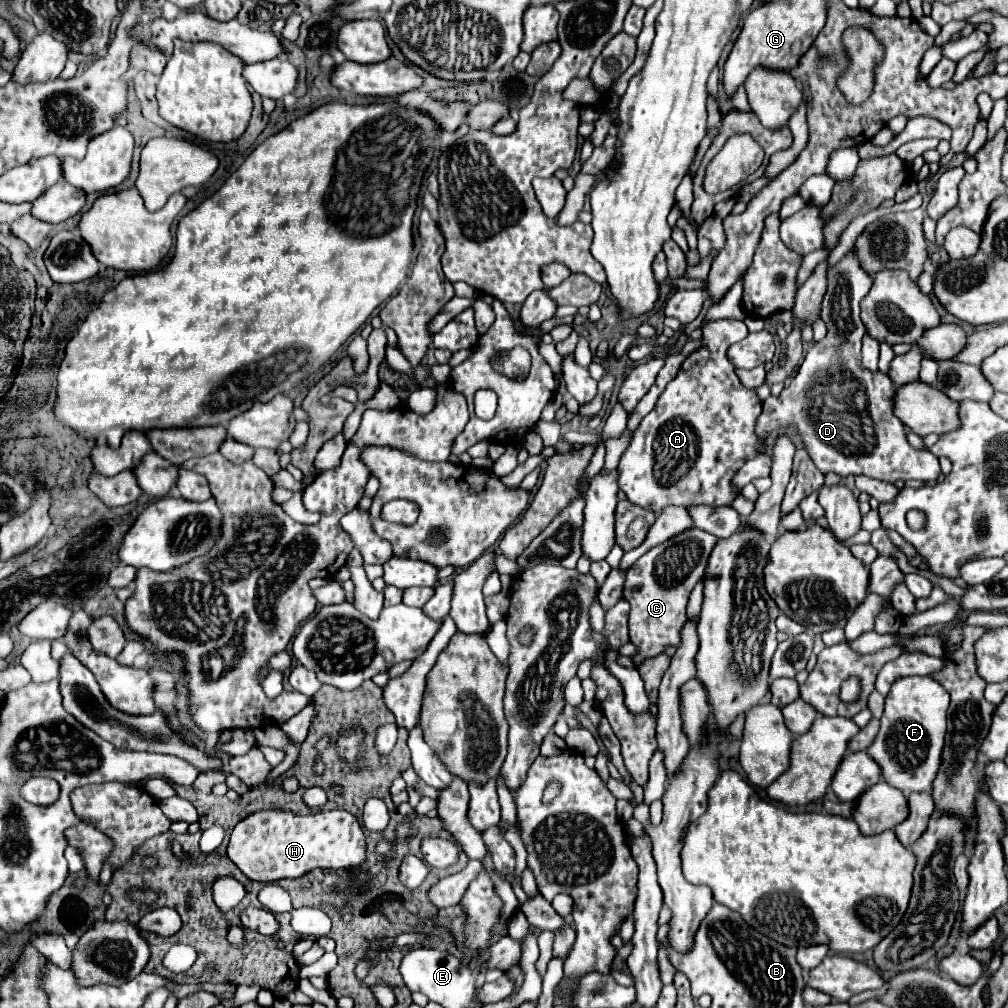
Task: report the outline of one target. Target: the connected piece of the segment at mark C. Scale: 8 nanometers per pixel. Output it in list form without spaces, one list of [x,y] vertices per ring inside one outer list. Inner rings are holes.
[[[693,526],[667,542],[651,548],[645,552],[625,574],[623,584],[623,598],[631,604],[629,614],[629,640],[637,648],[637,654],[631,656],[633,664],[639,666],[643,660],[659,656],[665,652],[667,646],[679,646],[681,642],[681,628],[687,622],[685,606],[689,600],[691,590],[701,580],[707,558],[715,546],[717,538],[701,528]],[[657,568],[659,576],[657,576]]]

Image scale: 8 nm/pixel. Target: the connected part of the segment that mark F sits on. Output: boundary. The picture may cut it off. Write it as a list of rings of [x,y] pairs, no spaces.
[[[905,676],[899,678],[887,698],[881,718],[881,730],[875,744],[867,750],[871,758],[881,766],[883,778],[907,792],[929,792],[941,766],[943,742],[945,742],[945,712],[949,696],[941,684],[935,684],[929,676]]]

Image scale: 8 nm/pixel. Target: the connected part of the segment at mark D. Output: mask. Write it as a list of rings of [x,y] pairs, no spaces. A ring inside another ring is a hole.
[[[849,252],[835,268],[829,268],[827,272],[827,292],[823,296],[823,310],[821,318],[825,320],[829,332],[827,336],[815,344],[815,348],[809,348],[797,376],[787,384],[787,388],[775,398],[769,396],[763,402],[763,412],[757,418],[755,434],[765,438],[771,432],[777,432],[781,428],[793,430],[795,426],[801,426],[801,442],[807,444],[807,450],[815,462],[815,466],[821,472],[837,472],[839,476],[849,474],[865,474],[877,480],[885,482],[897,482],[897,480],[937,480],[941,474],[939,460],[929,450],[915,450],[905,436],[905,426],[899,422],[899,418],[893,414],[895,404],[895,382],[883,374],[883,372],[867,372],[861,366],[861,340],[865,336],[865,326],[859,318],[861,314],[861,300],[871,290],[871,276],[863,272],[859,266],[859,260],[853,252]]]

